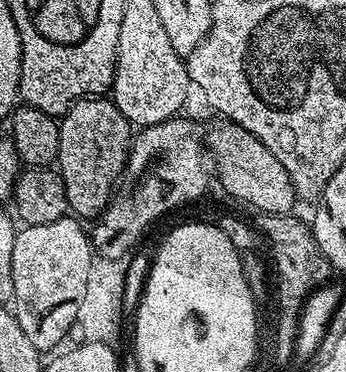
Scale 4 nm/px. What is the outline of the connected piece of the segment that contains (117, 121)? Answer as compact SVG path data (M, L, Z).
M108 99L78 101L63 114L60 121L58 168L66 183L69 210L77 218L99 218L108 206L112 190L120 179L120 172L128 161L128 149L132 146L133 136L133 126Z

